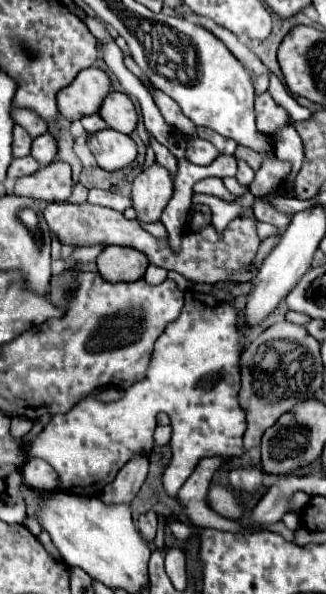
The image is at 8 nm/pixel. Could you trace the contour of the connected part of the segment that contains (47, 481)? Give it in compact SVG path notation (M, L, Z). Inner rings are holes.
M29 458L29 462L25 462L25 474L23 480L27 484L31 484L33 488L51 488L55 490L55 470L41 458Z

